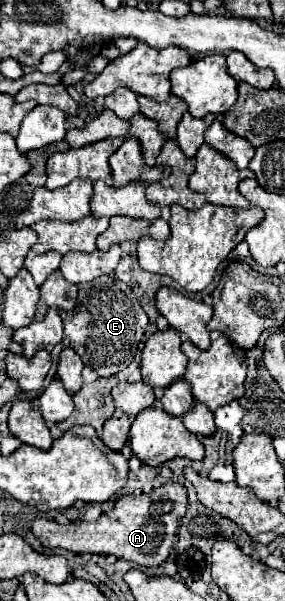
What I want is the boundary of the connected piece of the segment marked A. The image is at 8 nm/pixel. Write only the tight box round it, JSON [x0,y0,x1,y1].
[31,483,187,567]

